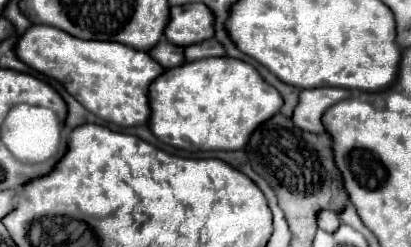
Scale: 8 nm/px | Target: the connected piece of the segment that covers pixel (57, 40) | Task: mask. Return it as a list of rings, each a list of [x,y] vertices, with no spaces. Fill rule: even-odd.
[[[32,24],[18,38],[16,56],[36,72],[58,80],[86,110],[116,126],[140,126],[148,122],[148,86],[164,72],[164,68],[142,50],[120,42],[80,40],[44,24]]]

